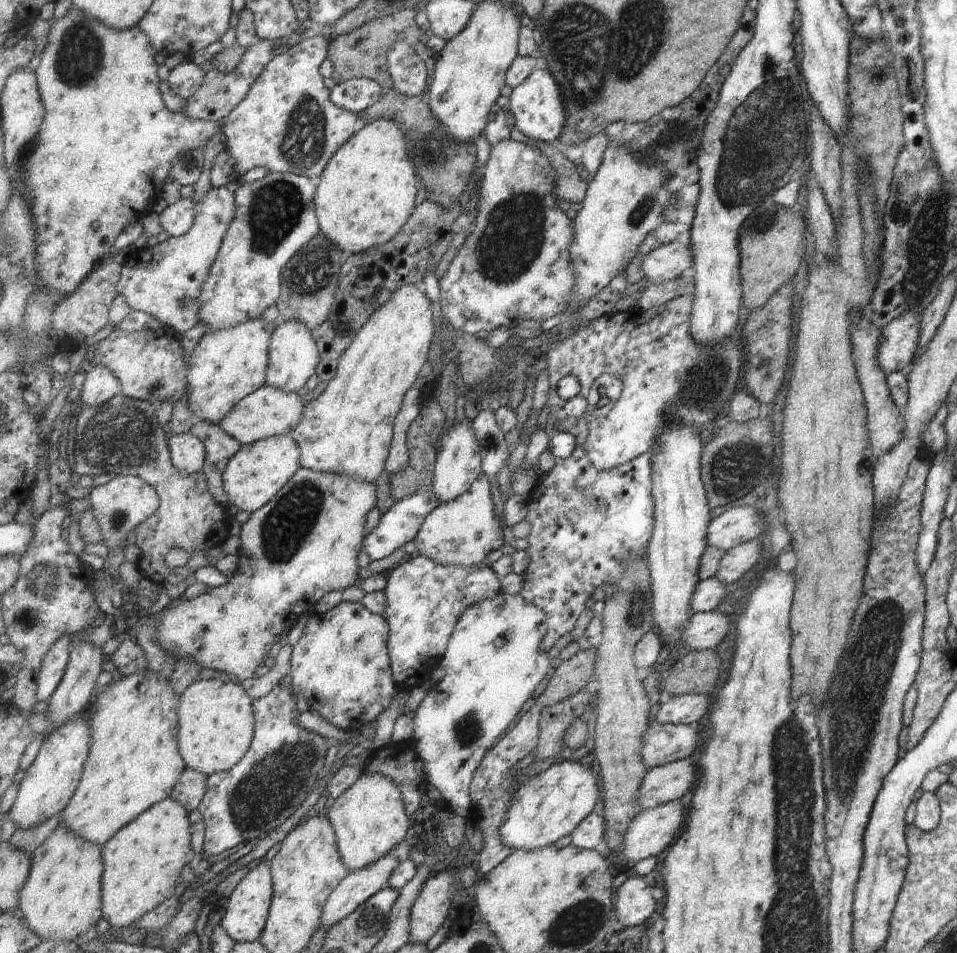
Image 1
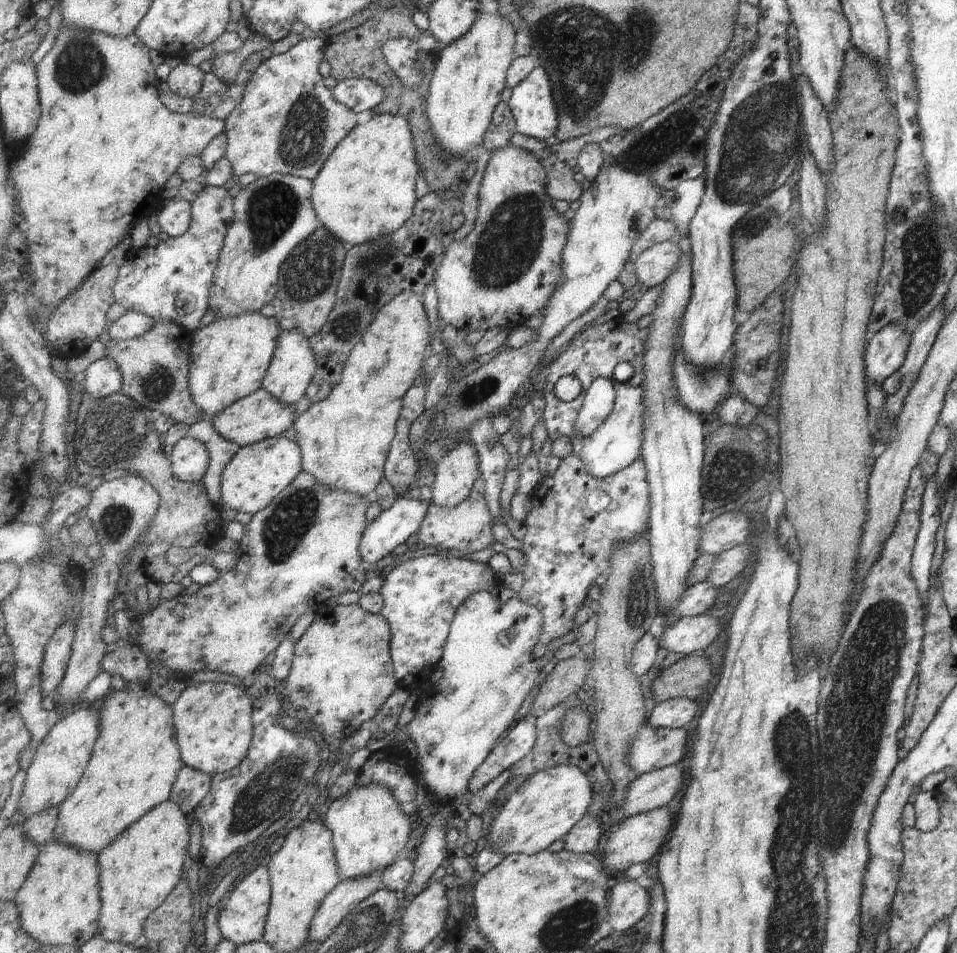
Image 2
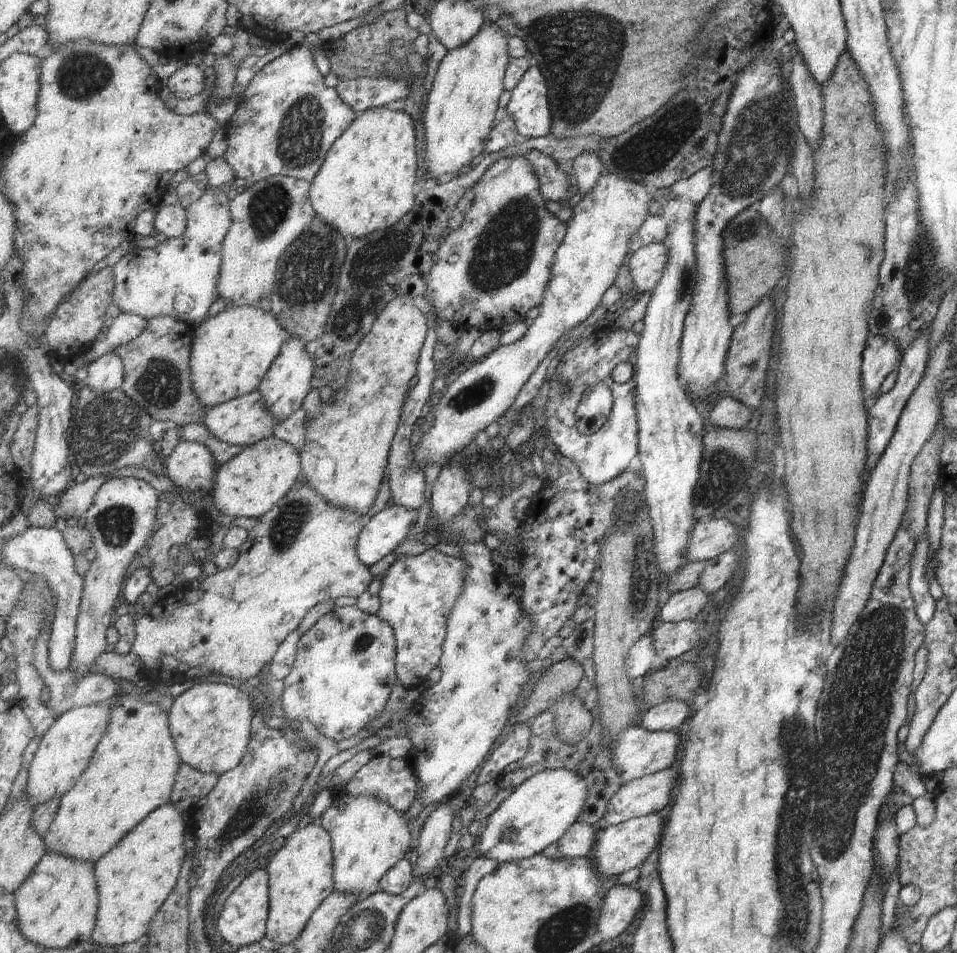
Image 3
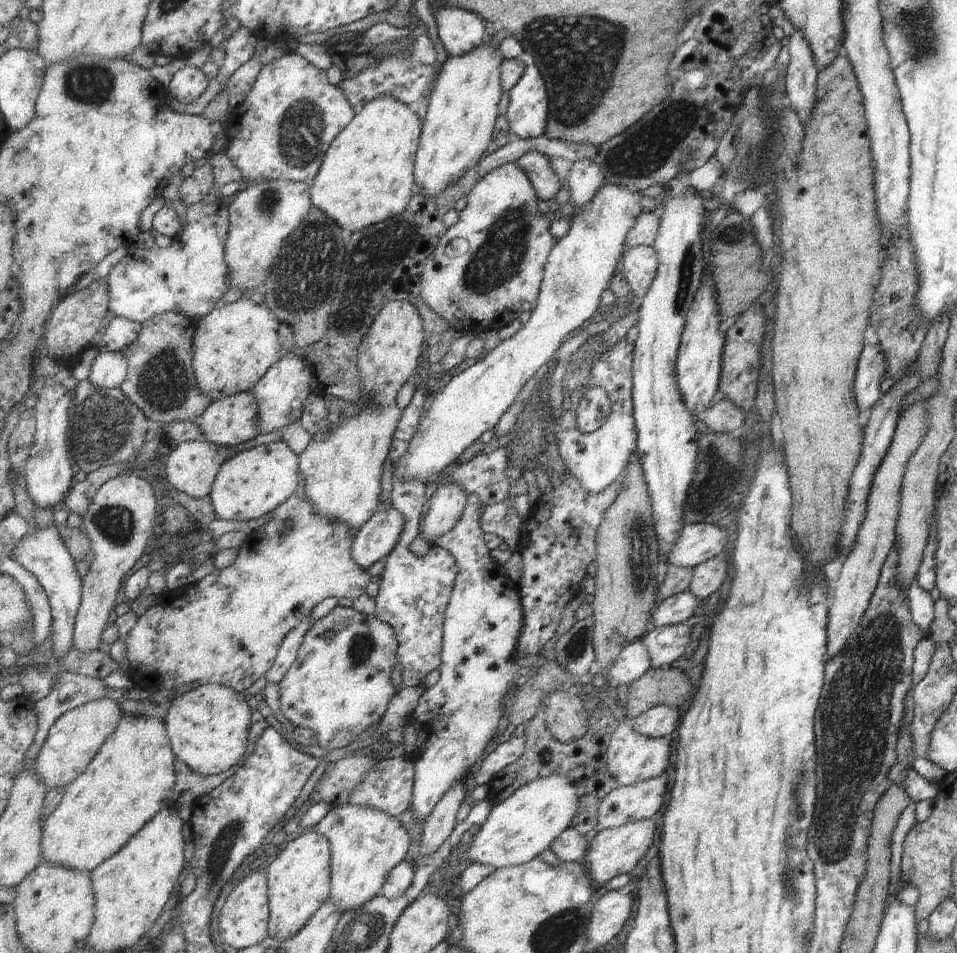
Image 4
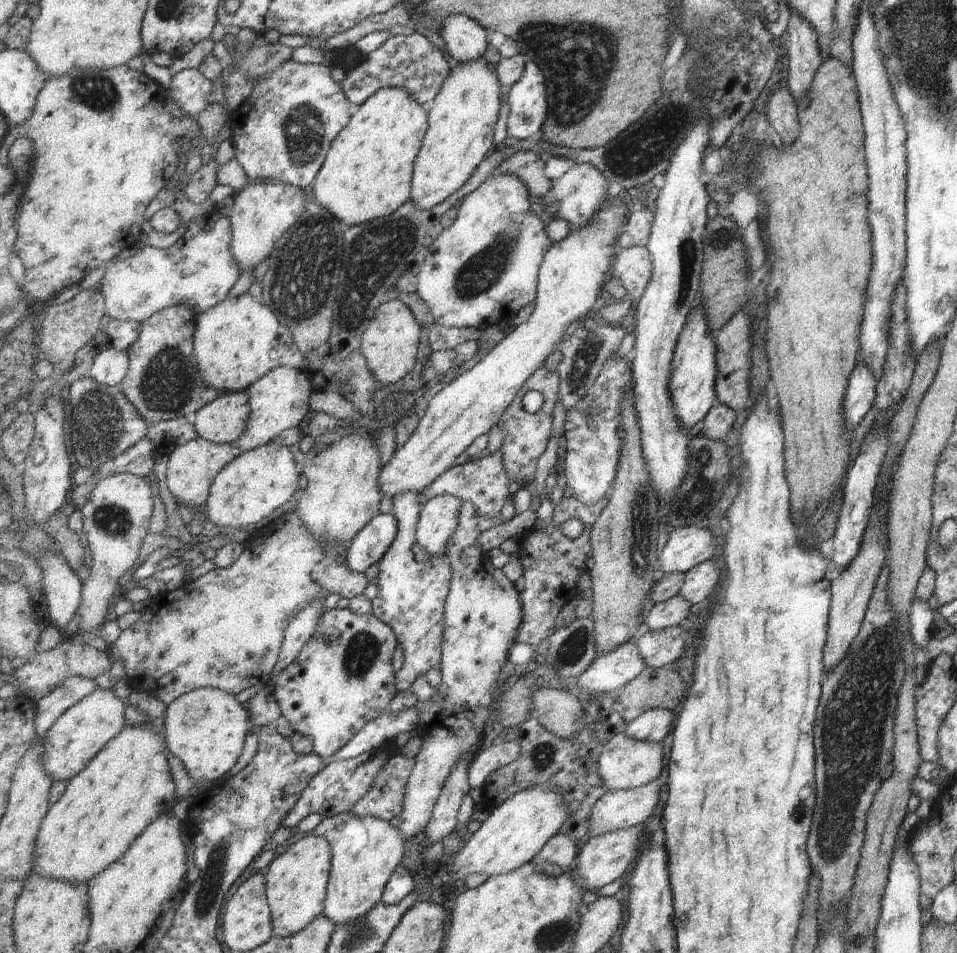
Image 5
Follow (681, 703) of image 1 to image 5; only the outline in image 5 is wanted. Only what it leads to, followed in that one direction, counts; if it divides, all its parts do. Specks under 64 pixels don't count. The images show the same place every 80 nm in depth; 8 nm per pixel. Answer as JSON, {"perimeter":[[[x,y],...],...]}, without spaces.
{"perimeter":[[[651,709],[627,722],[626,733],[637,740],[661,742],[673,730],[673,713],[669,709]]]}

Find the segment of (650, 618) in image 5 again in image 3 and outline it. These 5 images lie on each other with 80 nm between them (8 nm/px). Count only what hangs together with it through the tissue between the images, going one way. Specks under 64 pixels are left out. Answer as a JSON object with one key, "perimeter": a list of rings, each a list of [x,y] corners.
{"perimeter":[[[699,585],[678,593],[669,594],[666,604],[661,609],[659,622],[695,620],[701,614],[701,610],[709,604],[709,598],[711,599],[712,595]]]}

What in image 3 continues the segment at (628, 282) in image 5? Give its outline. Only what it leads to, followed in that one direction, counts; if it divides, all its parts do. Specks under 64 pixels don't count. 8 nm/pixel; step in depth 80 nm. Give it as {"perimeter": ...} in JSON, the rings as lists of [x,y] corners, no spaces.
{"perimeter":[[[665,243],[647,245],[631,253],[629,260],[636,290],[642,294],[654,291],[668,270],[669,259],[670,252]]]}

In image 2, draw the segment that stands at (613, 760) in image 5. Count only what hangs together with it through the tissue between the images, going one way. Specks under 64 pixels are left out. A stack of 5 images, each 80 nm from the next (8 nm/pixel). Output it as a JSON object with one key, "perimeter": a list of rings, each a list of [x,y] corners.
{"perimeter":[[[646,724],[628,748],[631,766],[639,775],[677,764],[685,758],[689,744],[689,732],[685,728],[663,728]]]}

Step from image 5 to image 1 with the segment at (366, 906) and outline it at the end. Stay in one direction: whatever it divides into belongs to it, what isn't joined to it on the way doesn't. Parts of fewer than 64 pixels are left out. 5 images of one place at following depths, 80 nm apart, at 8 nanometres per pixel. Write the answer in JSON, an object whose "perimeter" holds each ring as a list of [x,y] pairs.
{"perimeter":[[[364,771],[361,778],[347,792],[334,800],[326,816],[336,830],[340,855],[350,872],[361,870],[365,866],[373,864],[382,856],[388,855],[389,851],[397,847],[400,842],[405,841],[407,830],[411,828],[411,820],[409,820],[405,808],[404,796],[400,786],[391,777],[386,777],[383,773],[367,773]]]}

